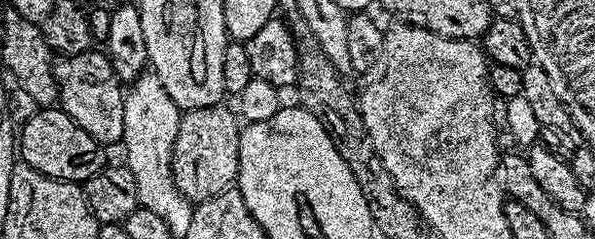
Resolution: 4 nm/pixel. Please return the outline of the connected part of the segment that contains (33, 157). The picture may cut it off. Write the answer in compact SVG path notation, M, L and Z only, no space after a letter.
M58 106L36 110L34 117L22 124L17 135L17 151L22 162L51 179L65 179L80 185L105 165L104 144L85 133L85 129L78 127Z

